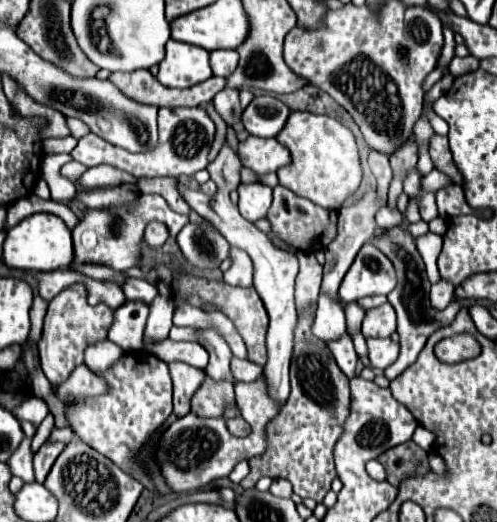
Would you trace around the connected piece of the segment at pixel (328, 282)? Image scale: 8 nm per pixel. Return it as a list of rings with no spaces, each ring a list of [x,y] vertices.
[[[369,191],[365,193],[361,199],[357,199],[355,203],[351,205],[345,205],[339,209],[339,233],[337,233],[337,239],[325,249],[325,265],[323,265],[323,283],[321,283],[321,293],[329,295],[333,301],[339,301],[343,305],[343,301],[339,299],[337,295],[337,289],[339,289],[339,283],[343,281],[343,275],[347,273],[347,269],[351,267],[355,255],[359,253],[361,245],[371,241],[375,229],[377,229],[377,223],[375,223],[375,213],[381,209],[379,205],[379,195],[377,191]]]

